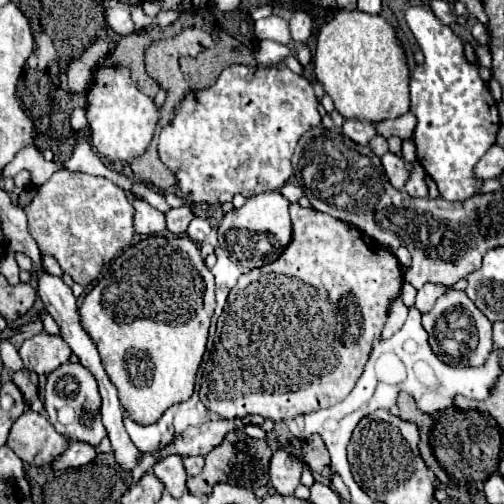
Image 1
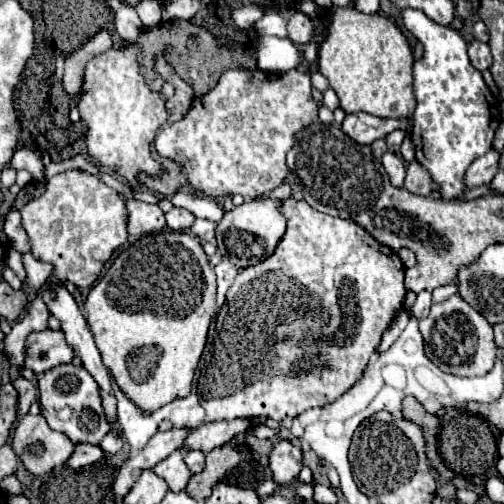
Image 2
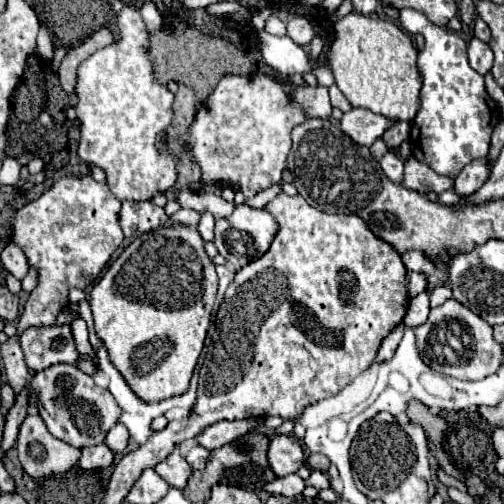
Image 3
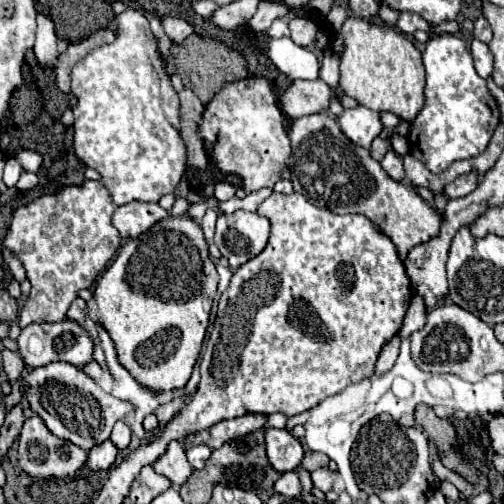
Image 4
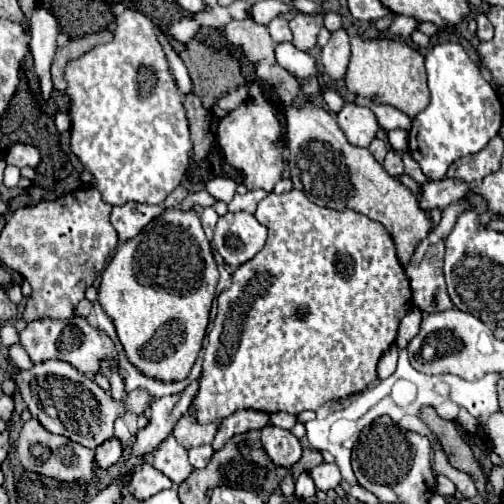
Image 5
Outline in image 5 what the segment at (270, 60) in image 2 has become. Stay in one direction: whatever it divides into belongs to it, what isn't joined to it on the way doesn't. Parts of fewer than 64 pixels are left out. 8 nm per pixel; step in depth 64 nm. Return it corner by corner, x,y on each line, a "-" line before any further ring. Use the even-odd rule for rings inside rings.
292,42
276,44
276,62
284,70
292,72
294,78
312,78
320,74
316,58
310,52
298,50

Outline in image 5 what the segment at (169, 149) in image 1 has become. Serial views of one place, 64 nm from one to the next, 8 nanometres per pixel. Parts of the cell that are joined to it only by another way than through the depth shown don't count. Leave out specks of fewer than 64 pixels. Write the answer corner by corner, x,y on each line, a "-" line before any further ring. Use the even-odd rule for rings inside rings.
252,82
226,92
218,98
214,108
210,110
210,116
222,156
232,168
242,172
244,186
248,190
262,188
266,192
272,192
284,170
284,142
278,110
266,100
262,86
258,82

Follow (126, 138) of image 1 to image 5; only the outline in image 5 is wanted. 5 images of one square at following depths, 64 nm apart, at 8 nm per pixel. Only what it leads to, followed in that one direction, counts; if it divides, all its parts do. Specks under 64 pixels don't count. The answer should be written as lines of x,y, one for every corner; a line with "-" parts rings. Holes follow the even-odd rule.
124,10
116,17
115,23
112,42
96,46
66,66
66,94
72,100
70,146
86,170
94,174
94,184
108,204
124,206
132,200
142,204
162,204
164,198
180,184
190,162
192,142
186,110
164,50
154,34
152,20
148,20
142,12

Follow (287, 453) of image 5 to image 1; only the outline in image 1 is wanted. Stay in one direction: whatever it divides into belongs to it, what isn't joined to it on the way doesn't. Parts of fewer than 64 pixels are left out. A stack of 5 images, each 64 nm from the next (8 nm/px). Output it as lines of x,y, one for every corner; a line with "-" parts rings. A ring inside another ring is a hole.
278,448
270,462
270,486
282,496
290,496
300,484
302,470
304,468
298,460
288,456
284,448

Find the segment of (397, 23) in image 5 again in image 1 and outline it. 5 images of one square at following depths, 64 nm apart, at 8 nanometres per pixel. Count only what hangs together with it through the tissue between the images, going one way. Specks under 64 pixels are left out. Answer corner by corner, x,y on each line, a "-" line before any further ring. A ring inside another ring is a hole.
416,4
406,10
406,22
418,40
422,52
424,52
424,64
418,66
410,80
410,110
418,118
418,126
414,132
414,144
418,148
418,162
424,166
424,170
432,176
432,180
438,184
440,195
448,201
460,201
478,194
482,188
482,180
474,174
476,164
480,158
488,152
488,148
496,142
496,134
500,130
500,116
498,106
488,90
488,84
478,76
476,66
472,66
462,52
462,40
450,30
450,26
440,24
436,20
432,8
428,4

